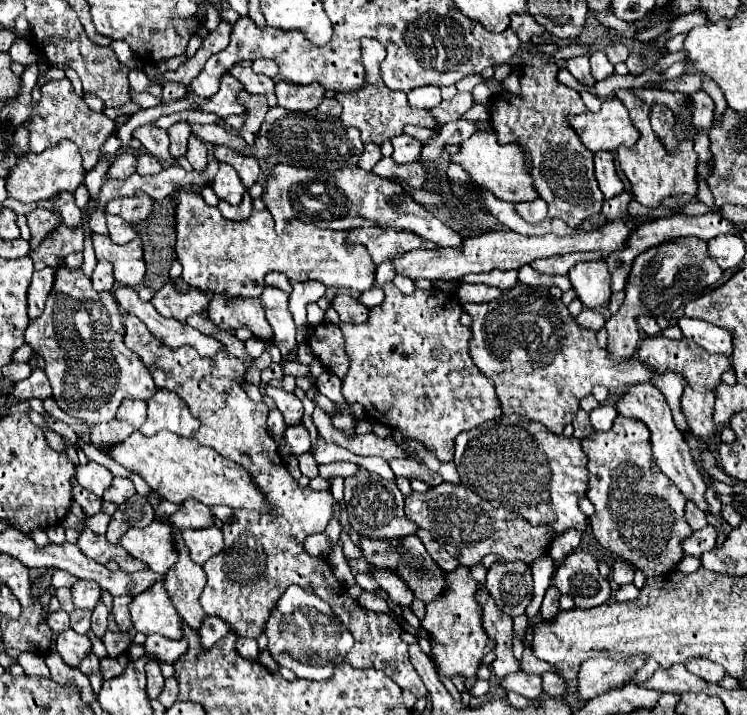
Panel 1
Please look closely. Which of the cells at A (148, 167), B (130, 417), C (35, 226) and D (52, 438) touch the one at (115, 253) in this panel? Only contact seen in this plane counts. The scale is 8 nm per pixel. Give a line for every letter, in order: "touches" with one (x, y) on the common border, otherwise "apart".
A: apart
B: apart
C: apart
D: apart

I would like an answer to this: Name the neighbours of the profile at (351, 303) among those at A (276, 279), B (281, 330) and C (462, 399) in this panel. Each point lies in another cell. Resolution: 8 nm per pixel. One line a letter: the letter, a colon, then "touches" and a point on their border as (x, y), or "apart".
A: apart
B: apart
C: touches (357, 323)

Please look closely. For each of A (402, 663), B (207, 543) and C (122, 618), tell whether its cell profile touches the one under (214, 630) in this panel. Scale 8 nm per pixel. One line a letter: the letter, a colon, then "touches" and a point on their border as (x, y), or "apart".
A: touches (223, 620)
B: apart
C: apart

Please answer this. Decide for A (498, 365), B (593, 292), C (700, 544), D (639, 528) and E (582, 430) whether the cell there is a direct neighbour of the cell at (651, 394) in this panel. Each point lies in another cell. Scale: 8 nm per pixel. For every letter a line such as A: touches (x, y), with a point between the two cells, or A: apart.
A: touches (668, 405)
B: apart
C: touches (716, 533)
D: touches (653, 454)
E: apart

